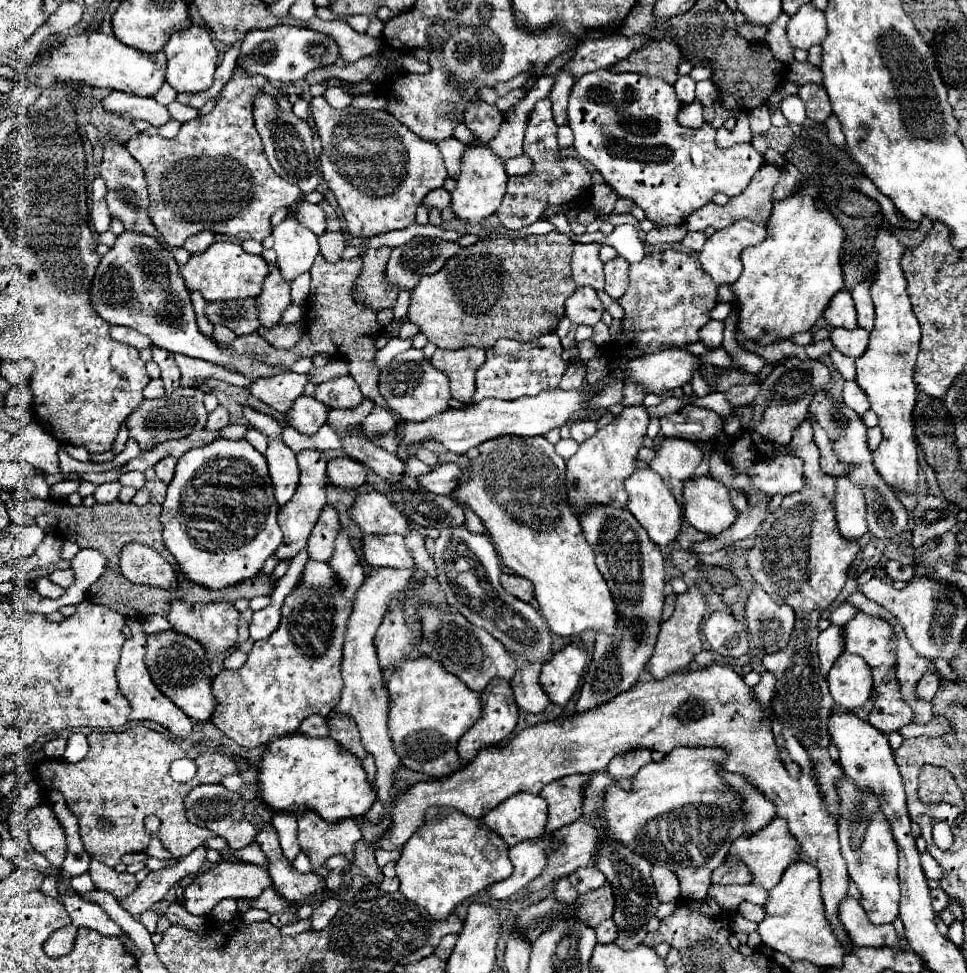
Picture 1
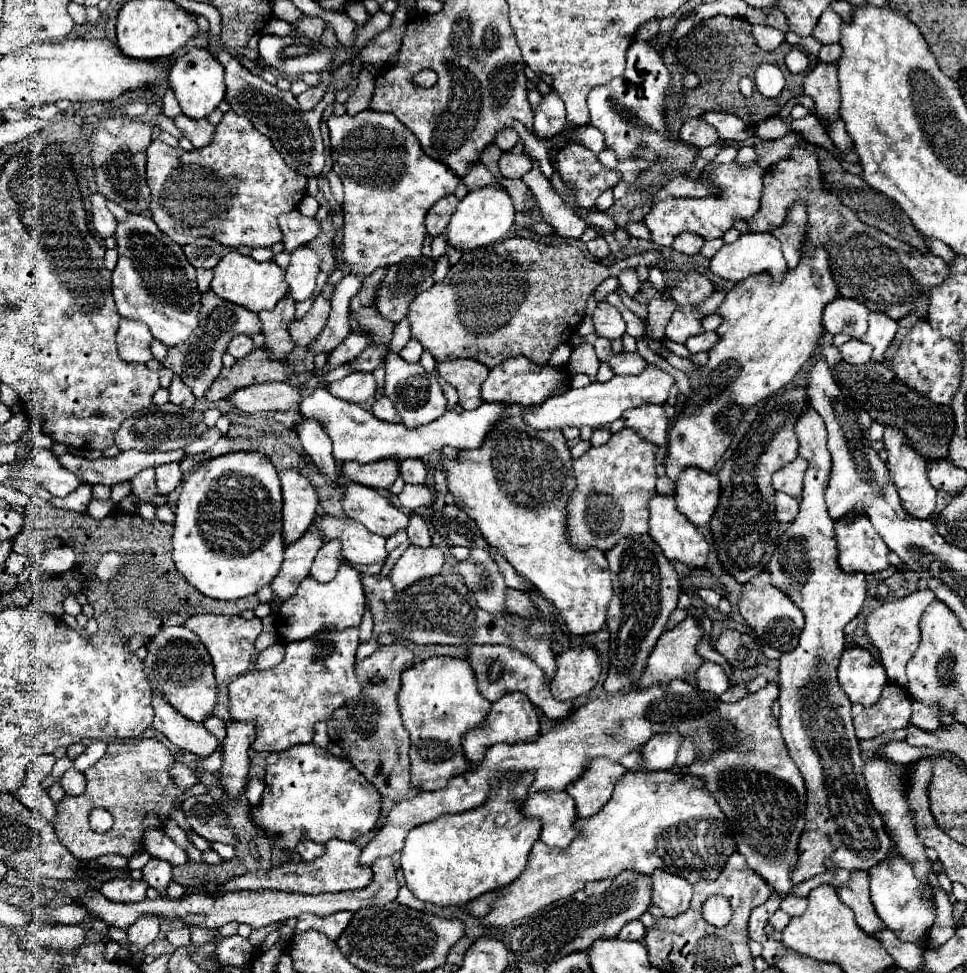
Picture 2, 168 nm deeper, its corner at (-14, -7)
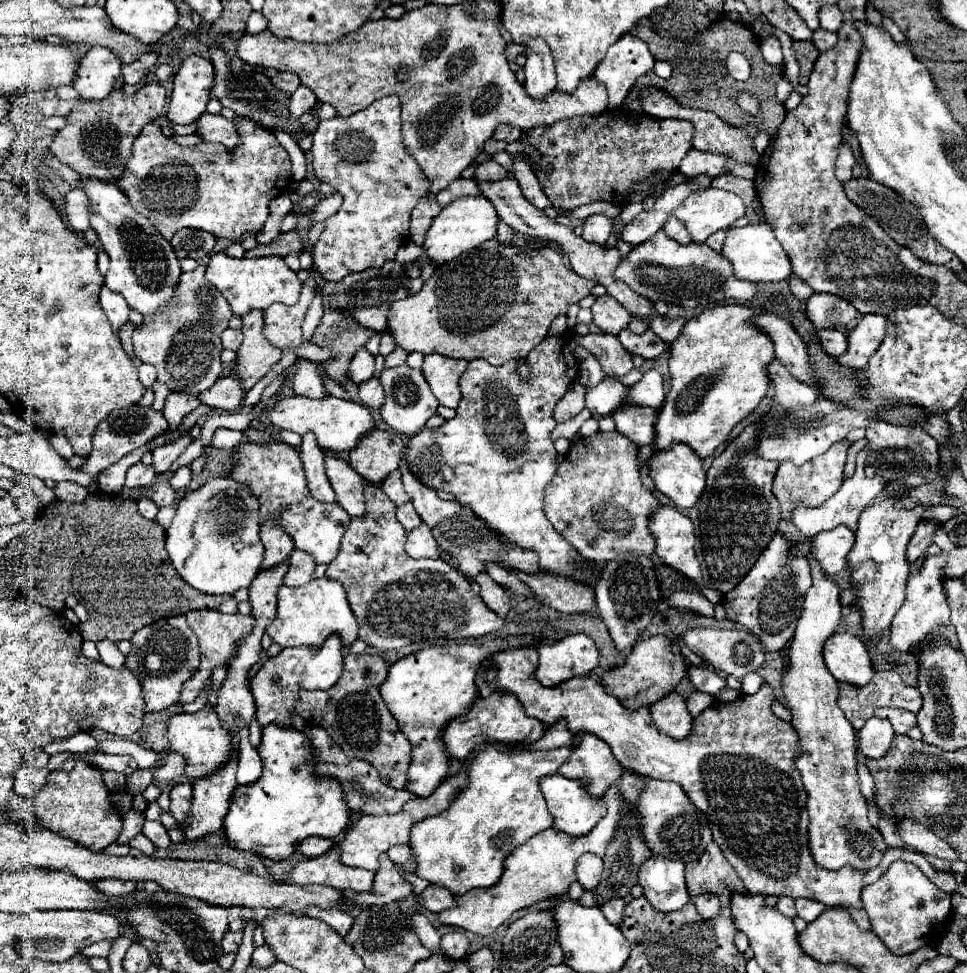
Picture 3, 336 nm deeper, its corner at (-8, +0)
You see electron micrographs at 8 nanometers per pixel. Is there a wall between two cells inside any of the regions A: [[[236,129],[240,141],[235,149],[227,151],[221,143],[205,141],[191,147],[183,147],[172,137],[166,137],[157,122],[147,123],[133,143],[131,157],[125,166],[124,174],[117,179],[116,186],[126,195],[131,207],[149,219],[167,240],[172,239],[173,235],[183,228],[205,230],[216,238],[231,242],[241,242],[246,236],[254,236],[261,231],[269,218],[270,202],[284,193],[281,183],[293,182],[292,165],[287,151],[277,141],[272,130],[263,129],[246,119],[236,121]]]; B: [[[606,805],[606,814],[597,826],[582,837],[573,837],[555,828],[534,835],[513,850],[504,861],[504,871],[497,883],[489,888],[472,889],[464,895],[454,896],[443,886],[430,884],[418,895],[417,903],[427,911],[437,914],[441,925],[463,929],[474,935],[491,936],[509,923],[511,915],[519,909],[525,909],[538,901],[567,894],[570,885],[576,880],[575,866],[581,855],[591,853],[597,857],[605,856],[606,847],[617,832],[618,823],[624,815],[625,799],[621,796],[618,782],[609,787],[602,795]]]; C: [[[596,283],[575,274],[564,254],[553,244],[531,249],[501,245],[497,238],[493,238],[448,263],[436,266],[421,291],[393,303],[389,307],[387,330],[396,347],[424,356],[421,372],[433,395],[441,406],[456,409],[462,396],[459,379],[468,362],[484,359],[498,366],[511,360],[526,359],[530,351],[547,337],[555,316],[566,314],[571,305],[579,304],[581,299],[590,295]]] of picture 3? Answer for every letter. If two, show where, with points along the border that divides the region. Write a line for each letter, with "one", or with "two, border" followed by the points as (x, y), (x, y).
A: one
B: two, border (455, 896), (454, 905), (435, 913)
C: two, border (424, 356), (437, 353), (447, 357), (464, 358), (468, 361)

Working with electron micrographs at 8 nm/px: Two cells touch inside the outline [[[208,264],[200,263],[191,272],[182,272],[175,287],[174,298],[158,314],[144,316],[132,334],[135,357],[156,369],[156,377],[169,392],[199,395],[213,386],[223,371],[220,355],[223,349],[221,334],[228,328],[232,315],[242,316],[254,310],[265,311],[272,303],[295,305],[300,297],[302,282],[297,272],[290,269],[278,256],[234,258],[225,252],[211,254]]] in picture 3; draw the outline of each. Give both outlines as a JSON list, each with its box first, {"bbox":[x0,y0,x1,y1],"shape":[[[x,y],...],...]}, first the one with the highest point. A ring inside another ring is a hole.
[{"bbox":[205,252,302,315],"shape":[[[225,252],[211,254],[207,259],[205,278],[217,287],[231,306],[234,315],[246,315],[254,310],[265,311],[272,303],[295,305],[300,297],[302,282],[297,272],[290,269],[278,256],[234,258]]]},{"bbox":[132,263,233,395],"shape":[[[200,263],[193,271],[182,272],[175,287],[175,297],[158,314],[144,316],[132,334],[135,357],[156,369],[156,381],[165,384],[169,392],[199,395],[217,382],[224,368],[220,358],[223,349],[221,334],[228,328],[233,311],[221,291],[205,278],[206,270],[207,265]]]}]

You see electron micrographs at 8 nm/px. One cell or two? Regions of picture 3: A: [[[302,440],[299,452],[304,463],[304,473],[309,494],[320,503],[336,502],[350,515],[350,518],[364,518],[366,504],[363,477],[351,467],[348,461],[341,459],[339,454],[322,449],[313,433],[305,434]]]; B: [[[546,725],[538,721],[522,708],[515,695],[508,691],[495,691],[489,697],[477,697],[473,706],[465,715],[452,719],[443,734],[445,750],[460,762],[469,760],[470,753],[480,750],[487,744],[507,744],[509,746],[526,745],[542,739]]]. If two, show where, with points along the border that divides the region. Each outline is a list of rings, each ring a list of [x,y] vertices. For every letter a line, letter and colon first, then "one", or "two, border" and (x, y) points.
A: two, border (322, 449), (325, 457), (324, 472), (336, 501)
B: one

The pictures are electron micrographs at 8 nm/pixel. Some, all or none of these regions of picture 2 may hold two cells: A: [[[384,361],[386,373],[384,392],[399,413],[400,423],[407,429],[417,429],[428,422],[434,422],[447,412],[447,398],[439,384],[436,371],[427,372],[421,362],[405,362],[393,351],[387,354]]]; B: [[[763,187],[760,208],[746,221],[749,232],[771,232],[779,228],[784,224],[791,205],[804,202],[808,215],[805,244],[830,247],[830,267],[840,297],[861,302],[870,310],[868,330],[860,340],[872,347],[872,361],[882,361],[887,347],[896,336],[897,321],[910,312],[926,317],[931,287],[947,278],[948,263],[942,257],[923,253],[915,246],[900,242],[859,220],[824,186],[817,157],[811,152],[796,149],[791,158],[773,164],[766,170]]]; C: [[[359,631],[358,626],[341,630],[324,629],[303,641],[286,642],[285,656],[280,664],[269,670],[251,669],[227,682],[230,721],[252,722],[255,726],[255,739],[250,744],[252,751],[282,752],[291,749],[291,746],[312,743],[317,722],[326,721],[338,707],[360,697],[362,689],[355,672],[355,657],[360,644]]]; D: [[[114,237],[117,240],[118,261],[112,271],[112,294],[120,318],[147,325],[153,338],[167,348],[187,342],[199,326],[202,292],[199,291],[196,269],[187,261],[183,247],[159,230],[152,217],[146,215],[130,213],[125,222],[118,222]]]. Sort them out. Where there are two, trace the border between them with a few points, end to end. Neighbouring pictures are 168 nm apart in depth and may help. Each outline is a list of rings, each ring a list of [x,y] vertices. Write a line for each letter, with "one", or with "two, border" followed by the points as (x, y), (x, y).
A: one
B: two, border (870, 311), (882, 311), (896, 321)
C: one
D: one

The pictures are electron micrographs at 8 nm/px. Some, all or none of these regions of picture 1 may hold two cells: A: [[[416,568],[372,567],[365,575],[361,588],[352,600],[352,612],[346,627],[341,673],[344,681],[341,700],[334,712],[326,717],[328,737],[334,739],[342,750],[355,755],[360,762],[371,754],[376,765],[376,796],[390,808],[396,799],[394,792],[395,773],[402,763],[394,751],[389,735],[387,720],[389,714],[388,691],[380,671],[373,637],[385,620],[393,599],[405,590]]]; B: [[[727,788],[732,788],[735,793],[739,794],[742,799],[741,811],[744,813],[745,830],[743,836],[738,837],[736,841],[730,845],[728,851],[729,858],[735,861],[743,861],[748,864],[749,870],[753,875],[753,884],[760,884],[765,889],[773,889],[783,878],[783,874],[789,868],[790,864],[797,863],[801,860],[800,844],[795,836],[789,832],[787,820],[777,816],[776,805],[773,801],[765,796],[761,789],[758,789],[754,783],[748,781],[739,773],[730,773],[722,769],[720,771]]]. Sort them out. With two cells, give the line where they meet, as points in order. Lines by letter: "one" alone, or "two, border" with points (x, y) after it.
A: two, border (334, 712), (346, 713), (350, 716), (356, 724), (362, 745), (370, 753)
B: two, border (776, 817), (754, 834), (743, 836)

